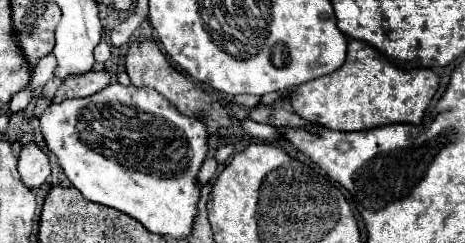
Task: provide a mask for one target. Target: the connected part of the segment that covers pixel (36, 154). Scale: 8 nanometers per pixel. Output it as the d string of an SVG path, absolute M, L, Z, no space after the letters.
M25 145L19 153L19 163L17 163L17 169L19 169L19 175L21 175L21 181L25 187L29 189L37 189L41 187L49 173L51 173L51 167L49 167L49 157L37 147L37 145Z

